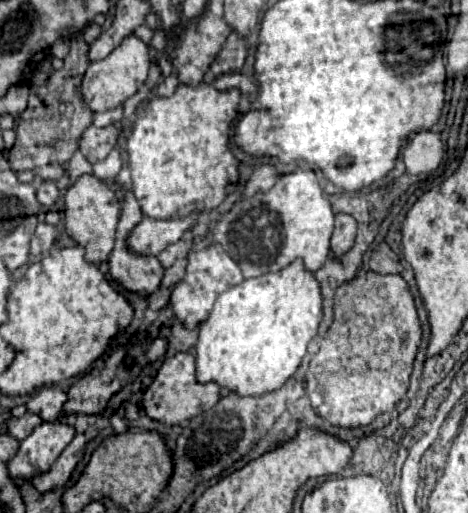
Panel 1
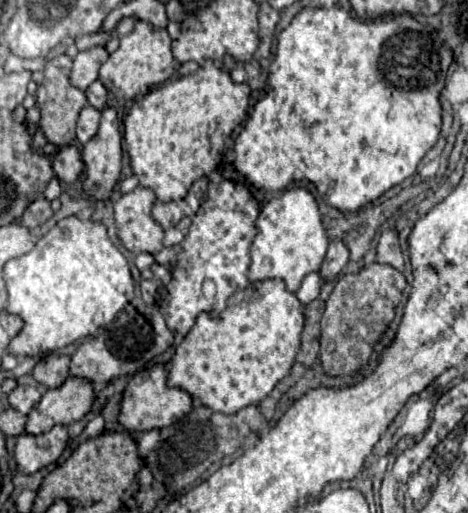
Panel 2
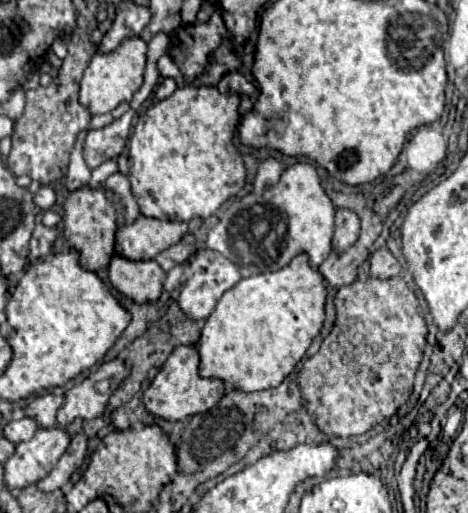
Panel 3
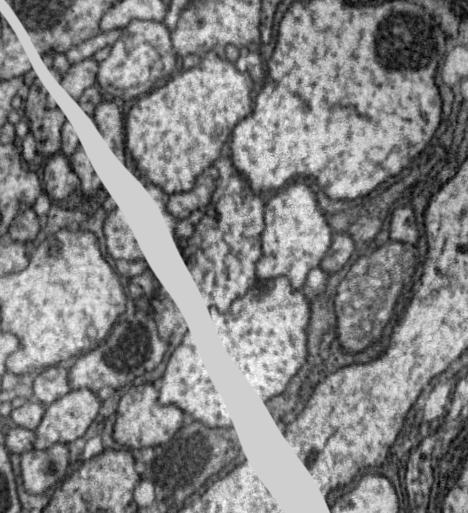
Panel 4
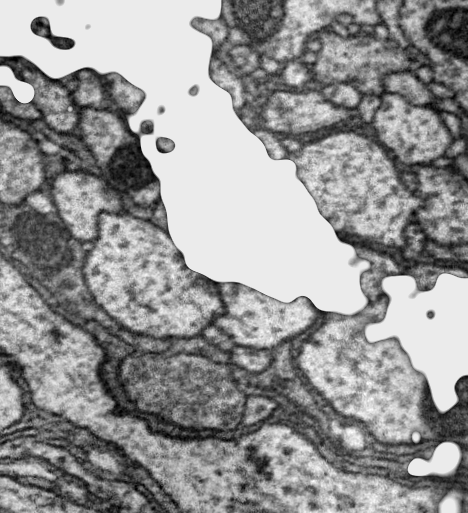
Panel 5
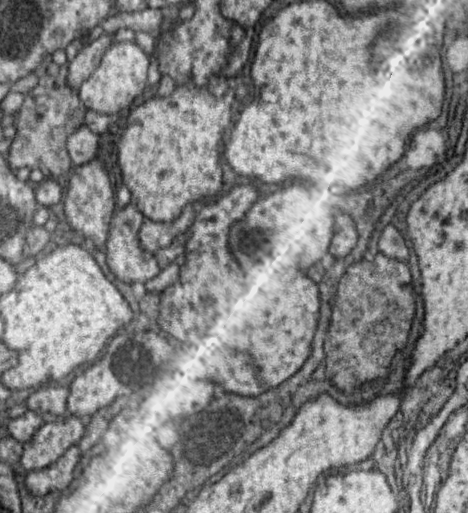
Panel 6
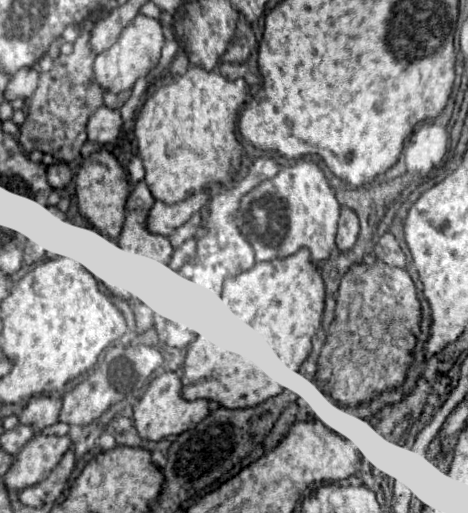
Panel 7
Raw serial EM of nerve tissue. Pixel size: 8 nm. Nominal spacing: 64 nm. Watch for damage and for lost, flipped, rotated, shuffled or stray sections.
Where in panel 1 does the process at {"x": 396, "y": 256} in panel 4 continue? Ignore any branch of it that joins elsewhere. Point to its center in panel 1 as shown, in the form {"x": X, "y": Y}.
{"x": 365, "y": 366}

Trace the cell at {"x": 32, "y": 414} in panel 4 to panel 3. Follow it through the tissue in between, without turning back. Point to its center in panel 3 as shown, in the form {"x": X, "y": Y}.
{"x": 16, "y": 432}

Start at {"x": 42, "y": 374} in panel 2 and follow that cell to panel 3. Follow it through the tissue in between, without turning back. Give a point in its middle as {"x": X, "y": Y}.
{"x": 43, "y": 412}

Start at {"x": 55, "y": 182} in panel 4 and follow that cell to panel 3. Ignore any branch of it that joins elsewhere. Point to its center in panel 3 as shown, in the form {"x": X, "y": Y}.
{"x": 45, "y": 199}

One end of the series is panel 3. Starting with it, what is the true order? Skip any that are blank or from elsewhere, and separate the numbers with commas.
3, 1, 7, 6, 5, 2, 4

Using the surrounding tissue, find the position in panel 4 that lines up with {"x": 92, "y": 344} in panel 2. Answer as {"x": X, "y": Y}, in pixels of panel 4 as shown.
{"x": 86, "y": 362}

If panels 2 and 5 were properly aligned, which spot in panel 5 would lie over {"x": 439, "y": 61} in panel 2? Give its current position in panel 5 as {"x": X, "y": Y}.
{"x": 458, "y": 429}

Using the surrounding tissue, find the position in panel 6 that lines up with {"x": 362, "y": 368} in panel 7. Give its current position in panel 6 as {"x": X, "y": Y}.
{"x": 361, "y": 370}

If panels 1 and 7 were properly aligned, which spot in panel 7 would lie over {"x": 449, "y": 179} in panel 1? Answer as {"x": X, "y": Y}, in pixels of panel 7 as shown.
{"x": 451, "y": 176}

